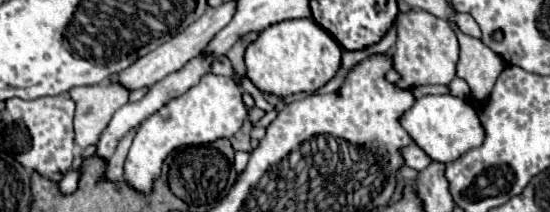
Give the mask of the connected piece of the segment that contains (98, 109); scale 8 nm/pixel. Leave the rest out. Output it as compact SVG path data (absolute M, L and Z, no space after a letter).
M109 78L109 82L95 84L95 86L73 88L69 92L69 96L77 104L77 110L75 110L75 142L83 148L97 144L97 140L101 138L101 132L107 128L109 120L113 118L113 112L117 112L117 108L121 108L121 104L129 102L129 90L121 84L117 84L117 78Z

